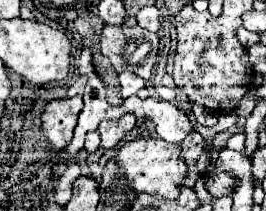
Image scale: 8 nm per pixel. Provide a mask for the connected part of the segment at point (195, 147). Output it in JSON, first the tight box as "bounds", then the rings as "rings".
{"bounds":[180,133,204,187],"rings":[[[190,133],[190,137],[184,139],[180,145],[182,145],[182,155],[184,155],[184,159],[186,159],[186,165],[188,165],[188,177],[186,177],[184,185],[194,187],[196,179],[200,177],[200,173],[196,171],[196,159],[198,159],[200,153],[204,151],[204,139],[202,139],[202,135],[198,135],[198,133]]]}

